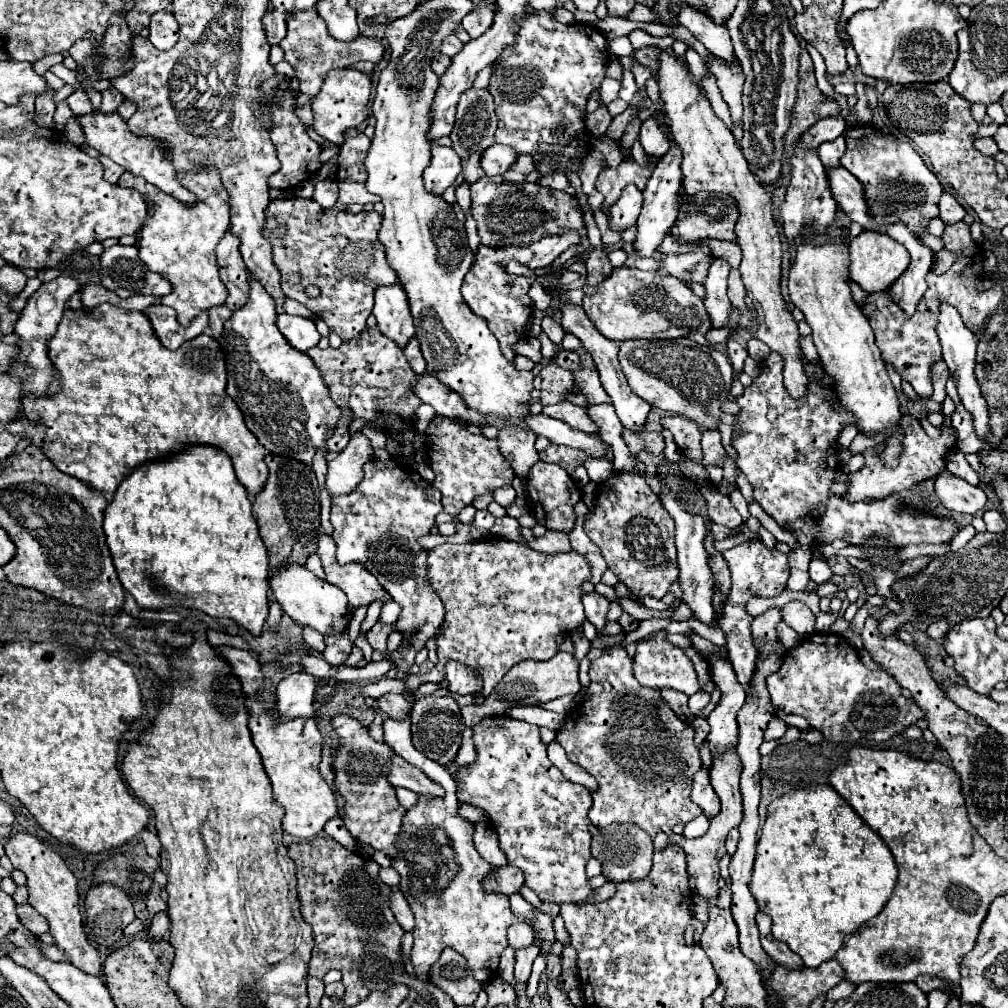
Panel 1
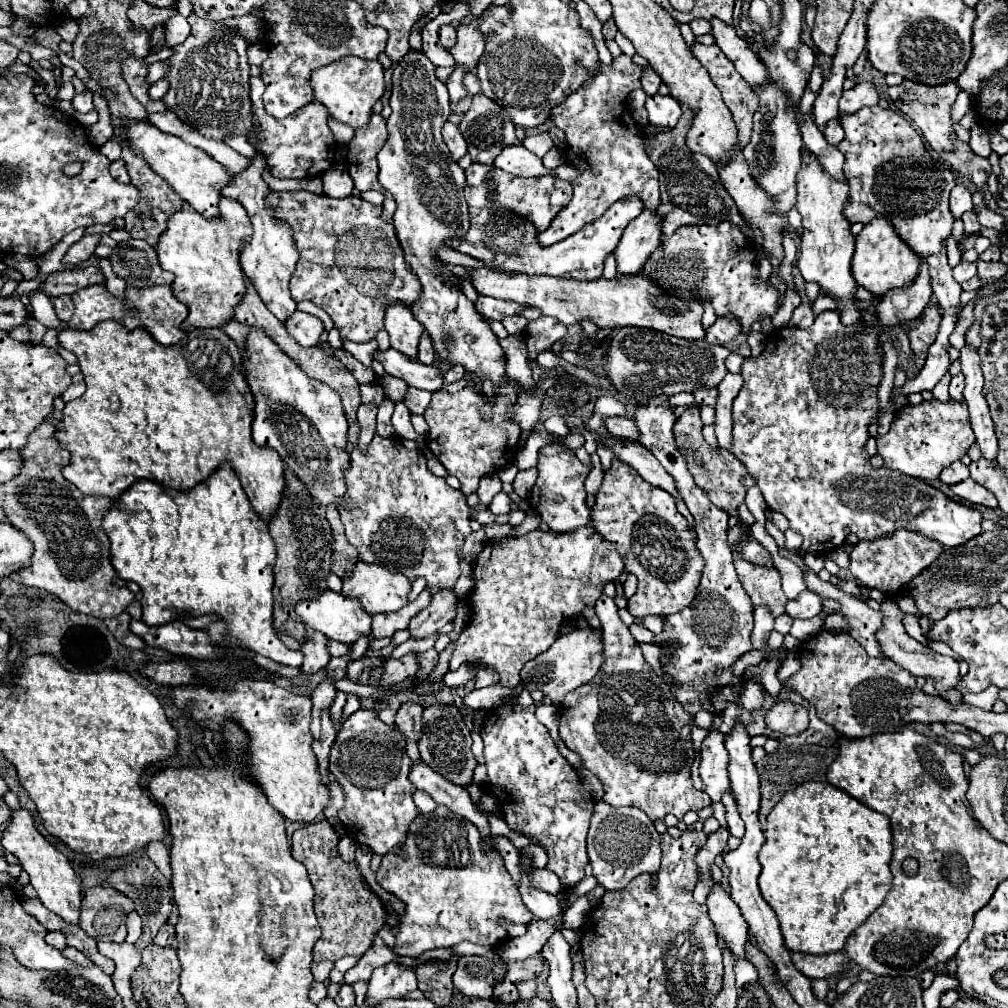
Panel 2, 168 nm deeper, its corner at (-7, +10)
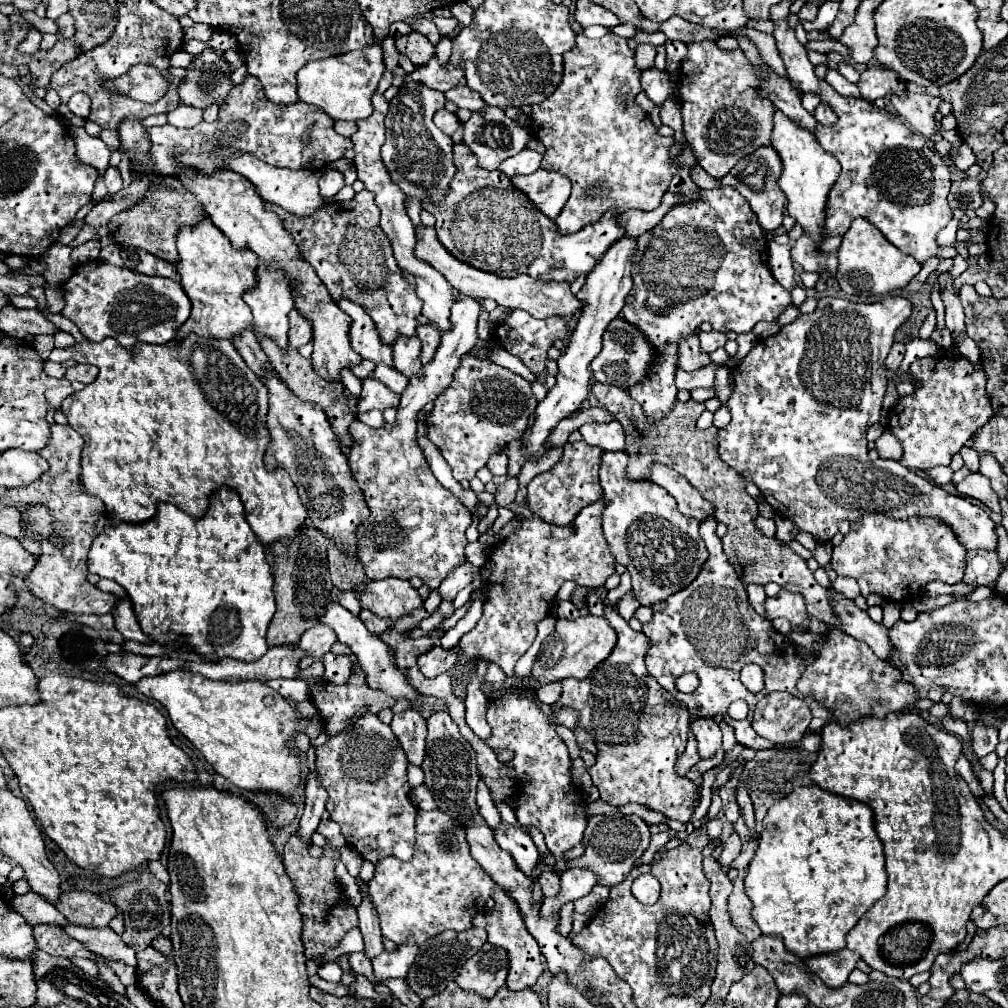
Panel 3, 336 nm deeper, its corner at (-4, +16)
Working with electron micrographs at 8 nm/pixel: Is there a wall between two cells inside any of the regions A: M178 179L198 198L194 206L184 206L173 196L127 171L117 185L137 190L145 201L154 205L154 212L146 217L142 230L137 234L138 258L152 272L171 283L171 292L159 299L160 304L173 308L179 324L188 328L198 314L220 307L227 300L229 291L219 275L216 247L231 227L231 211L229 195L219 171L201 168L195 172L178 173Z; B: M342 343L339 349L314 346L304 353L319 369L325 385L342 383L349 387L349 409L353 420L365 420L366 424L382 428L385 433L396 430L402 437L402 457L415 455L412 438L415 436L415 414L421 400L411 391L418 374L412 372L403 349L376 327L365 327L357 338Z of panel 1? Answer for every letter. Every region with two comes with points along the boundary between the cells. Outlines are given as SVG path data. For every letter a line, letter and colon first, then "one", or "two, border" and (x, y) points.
A: one
B: one

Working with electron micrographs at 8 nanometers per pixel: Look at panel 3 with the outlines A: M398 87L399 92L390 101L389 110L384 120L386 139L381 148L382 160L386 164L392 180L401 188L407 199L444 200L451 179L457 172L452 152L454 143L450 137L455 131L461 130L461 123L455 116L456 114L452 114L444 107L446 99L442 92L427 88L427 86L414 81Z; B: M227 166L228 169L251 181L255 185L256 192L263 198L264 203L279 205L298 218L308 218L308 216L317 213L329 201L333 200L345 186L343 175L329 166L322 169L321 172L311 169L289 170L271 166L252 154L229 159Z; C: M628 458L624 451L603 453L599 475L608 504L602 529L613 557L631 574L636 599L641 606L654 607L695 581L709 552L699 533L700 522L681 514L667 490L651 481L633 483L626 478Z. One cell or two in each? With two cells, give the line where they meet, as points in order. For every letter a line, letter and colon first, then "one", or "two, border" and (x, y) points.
A: two, border (444, 107), (441, 107), (432, 116), (432, 121), (449, 137)
B: two, border (319, 172), (317, 177), (318, 193), (323, 198), (329, 200)
C: one

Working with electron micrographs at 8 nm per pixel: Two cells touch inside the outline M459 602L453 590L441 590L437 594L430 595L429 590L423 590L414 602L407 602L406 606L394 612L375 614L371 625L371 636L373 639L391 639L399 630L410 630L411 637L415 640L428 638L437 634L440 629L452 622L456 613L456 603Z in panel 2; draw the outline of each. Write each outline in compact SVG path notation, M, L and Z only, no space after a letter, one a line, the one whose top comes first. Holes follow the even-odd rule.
M423 590L414 602L407 602L406 606L394 612L375 614L371 625L373 639L391 639L395 632L409 628L410 621L430 605L429 590Z
M441 590L433 594L430 605L418 612L410 621L408 630L410 630L411 637L421 640L437 634L445 624L453 621L457 614L457 602L459 600L453 590Z

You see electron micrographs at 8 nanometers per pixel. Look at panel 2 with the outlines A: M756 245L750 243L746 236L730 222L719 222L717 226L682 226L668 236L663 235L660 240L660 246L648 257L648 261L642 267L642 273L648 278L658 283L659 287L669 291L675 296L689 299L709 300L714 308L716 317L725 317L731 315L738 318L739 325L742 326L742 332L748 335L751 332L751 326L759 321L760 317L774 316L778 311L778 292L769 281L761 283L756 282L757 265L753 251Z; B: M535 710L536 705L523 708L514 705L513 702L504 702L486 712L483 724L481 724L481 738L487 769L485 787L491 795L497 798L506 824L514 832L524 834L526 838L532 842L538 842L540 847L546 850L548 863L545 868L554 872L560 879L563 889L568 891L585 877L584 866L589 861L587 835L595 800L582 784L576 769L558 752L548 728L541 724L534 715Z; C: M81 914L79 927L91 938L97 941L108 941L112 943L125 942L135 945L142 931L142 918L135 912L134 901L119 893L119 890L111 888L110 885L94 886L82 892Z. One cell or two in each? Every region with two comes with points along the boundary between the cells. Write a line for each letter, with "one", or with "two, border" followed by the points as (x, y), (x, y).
A: one
B: one
C: two, border (134, 911), (125, 918), (126, 940)

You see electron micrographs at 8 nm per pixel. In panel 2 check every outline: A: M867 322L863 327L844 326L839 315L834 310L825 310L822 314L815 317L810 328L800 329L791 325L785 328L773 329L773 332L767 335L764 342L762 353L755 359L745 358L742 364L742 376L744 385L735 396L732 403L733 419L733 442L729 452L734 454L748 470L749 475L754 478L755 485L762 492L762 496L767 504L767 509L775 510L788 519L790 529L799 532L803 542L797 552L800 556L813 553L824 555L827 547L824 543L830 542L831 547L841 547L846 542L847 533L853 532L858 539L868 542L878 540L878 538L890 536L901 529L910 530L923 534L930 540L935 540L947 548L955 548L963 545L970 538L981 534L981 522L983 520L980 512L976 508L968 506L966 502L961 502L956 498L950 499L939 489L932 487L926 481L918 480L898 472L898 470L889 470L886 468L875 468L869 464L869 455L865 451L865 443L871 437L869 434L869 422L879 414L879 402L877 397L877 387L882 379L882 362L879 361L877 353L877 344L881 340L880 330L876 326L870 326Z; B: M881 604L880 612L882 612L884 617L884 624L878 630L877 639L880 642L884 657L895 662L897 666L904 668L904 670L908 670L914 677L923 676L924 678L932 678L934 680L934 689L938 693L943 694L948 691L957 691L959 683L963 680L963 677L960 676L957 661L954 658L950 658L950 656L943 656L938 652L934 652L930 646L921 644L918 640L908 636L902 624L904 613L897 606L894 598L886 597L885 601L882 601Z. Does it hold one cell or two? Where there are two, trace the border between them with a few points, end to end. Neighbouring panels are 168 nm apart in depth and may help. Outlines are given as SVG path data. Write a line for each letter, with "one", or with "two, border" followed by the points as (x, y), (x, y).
A: one
B: one

